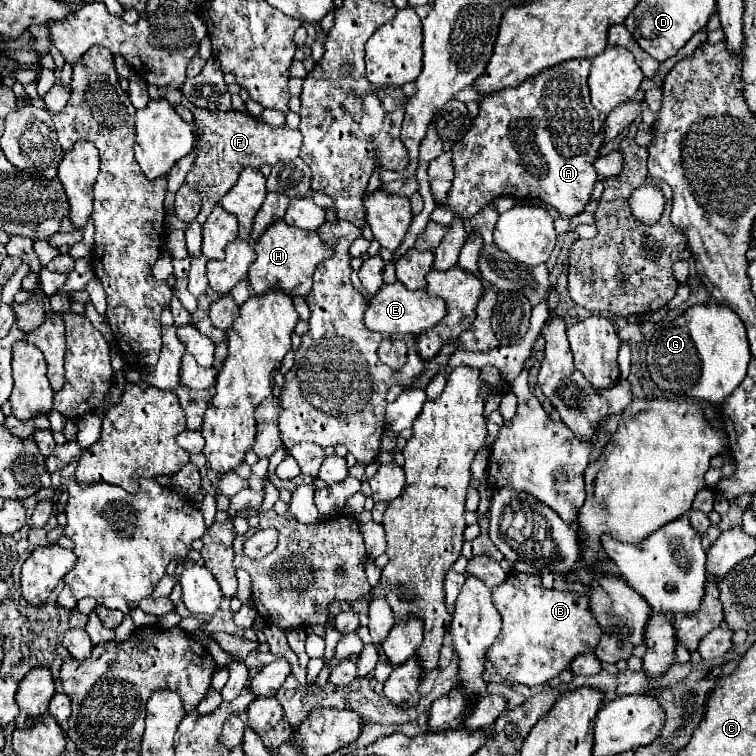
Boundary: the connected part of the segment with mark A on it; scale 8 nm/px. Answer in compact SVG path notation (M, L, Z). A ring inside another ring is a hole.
M568 59L552 69L540 71L536 77L526 79L518 87L504 87L496 93L490 93L480 99L478 117L472 119L470 131L462 141L452 148L454 179L448 197L448 207L452 207L464 219L474 217L486 203L498 197L540 199L560 211L562 217L572 217L584 211L590 201L590 193L596 181L596 171L592 159L598 157L598 149L604 143L604 121L606 115L600 115L590 103L588 91L588 59Z

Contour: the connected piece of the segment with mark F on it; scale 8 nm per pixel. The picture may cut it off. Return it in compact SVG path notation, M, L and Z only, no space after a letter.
M186 97L184 105L192 109L194 113L194 125L198 125L204 135L202 143L198 149L198 157L192 163L192 169L186 175L186 183L196 189L204 199L202 199L202 211L186 231L186 245L190 257L200 257L200 245L202 245L202 235L200 229L206 221L206 215L212 213L212 209L220 203L220 199L226 195L226 191L238 181L238 175L244 167L256 167L260 169L262 165L274 165L280 159L294 159L300 155L300 145L302 145L302 135L298 129L288 129L284 127L270 127L256 117L248 113L238 113L238 111L208 111L208 109L198 109L194 107Z

